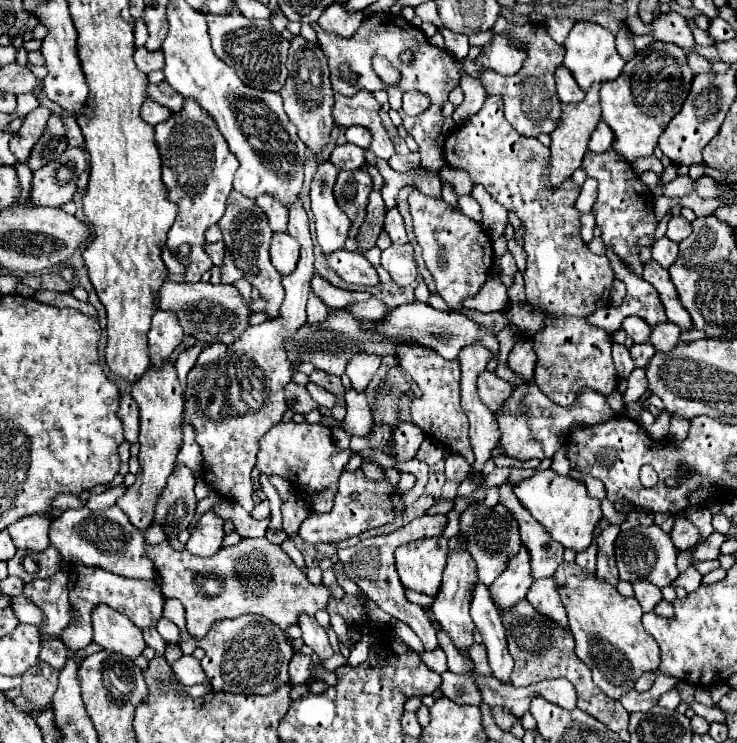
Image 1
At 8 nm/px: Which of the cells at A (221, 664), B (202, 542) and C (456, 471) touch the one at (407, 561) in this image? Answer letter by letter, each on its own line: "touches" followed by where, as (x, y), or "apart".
A: apart
B: apart
C: apart

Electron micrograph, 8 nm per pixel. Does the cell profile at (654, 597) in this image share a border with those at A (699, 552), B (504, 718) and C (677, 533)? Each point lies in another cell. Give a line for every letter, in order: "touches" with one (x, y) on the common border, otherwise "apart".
A: apart
B: apart
C: apart

